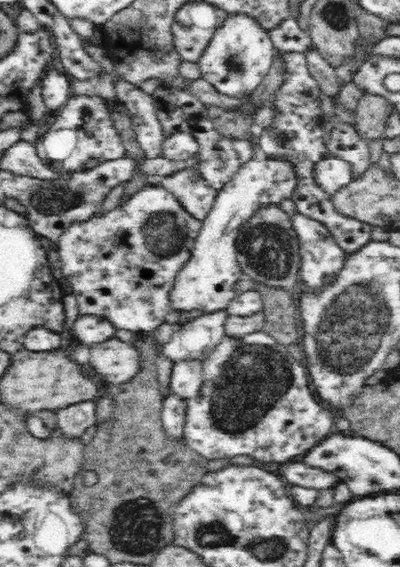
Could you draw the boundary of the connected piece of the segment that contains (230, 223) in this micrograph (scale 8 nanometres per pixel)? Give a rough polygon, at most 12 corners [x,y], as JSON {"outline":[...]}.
{"outline":[[284,156],[244,163],[218,190],[171,307],[227,310],[244,277],[237,239],[258,211],[293,199]]}

